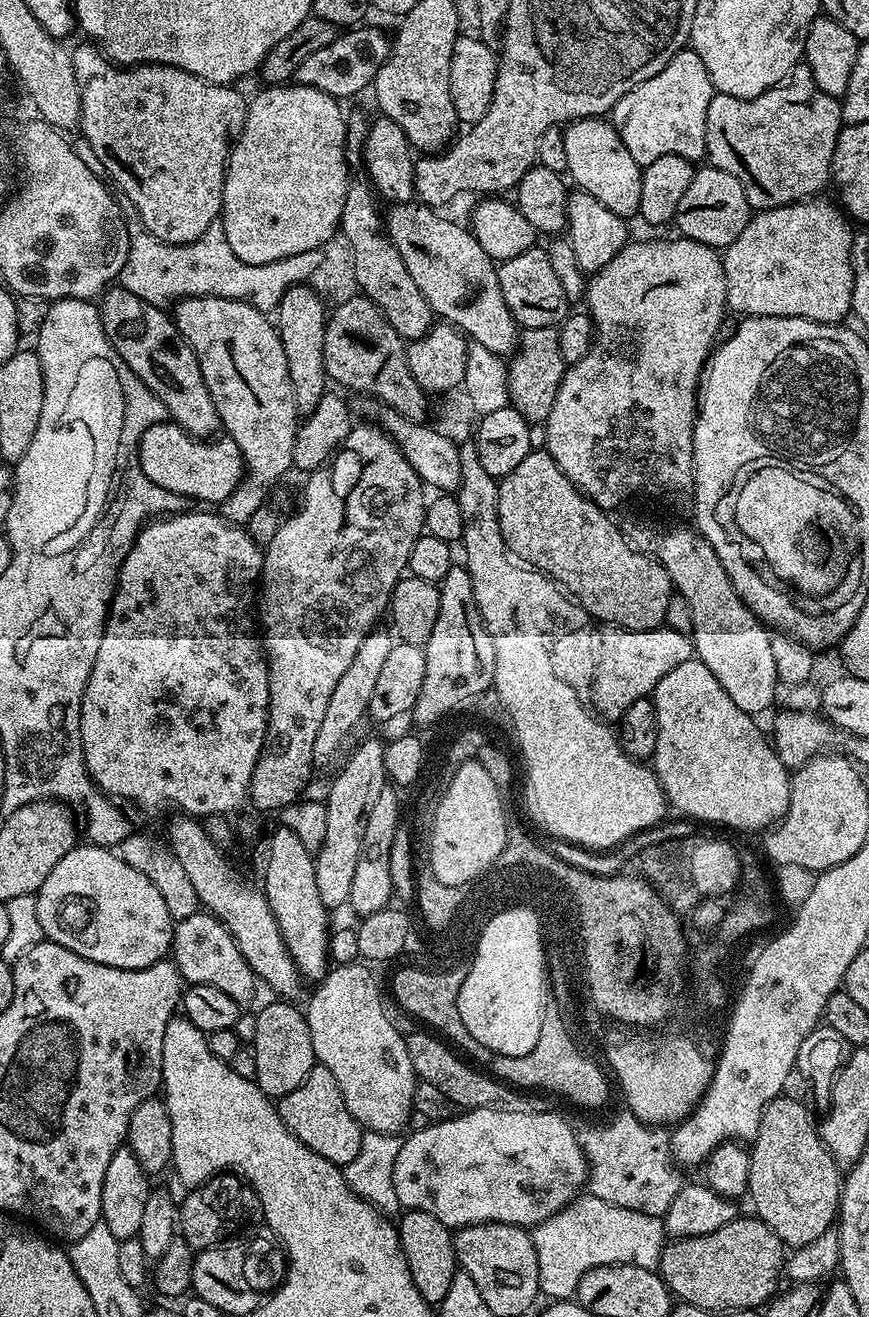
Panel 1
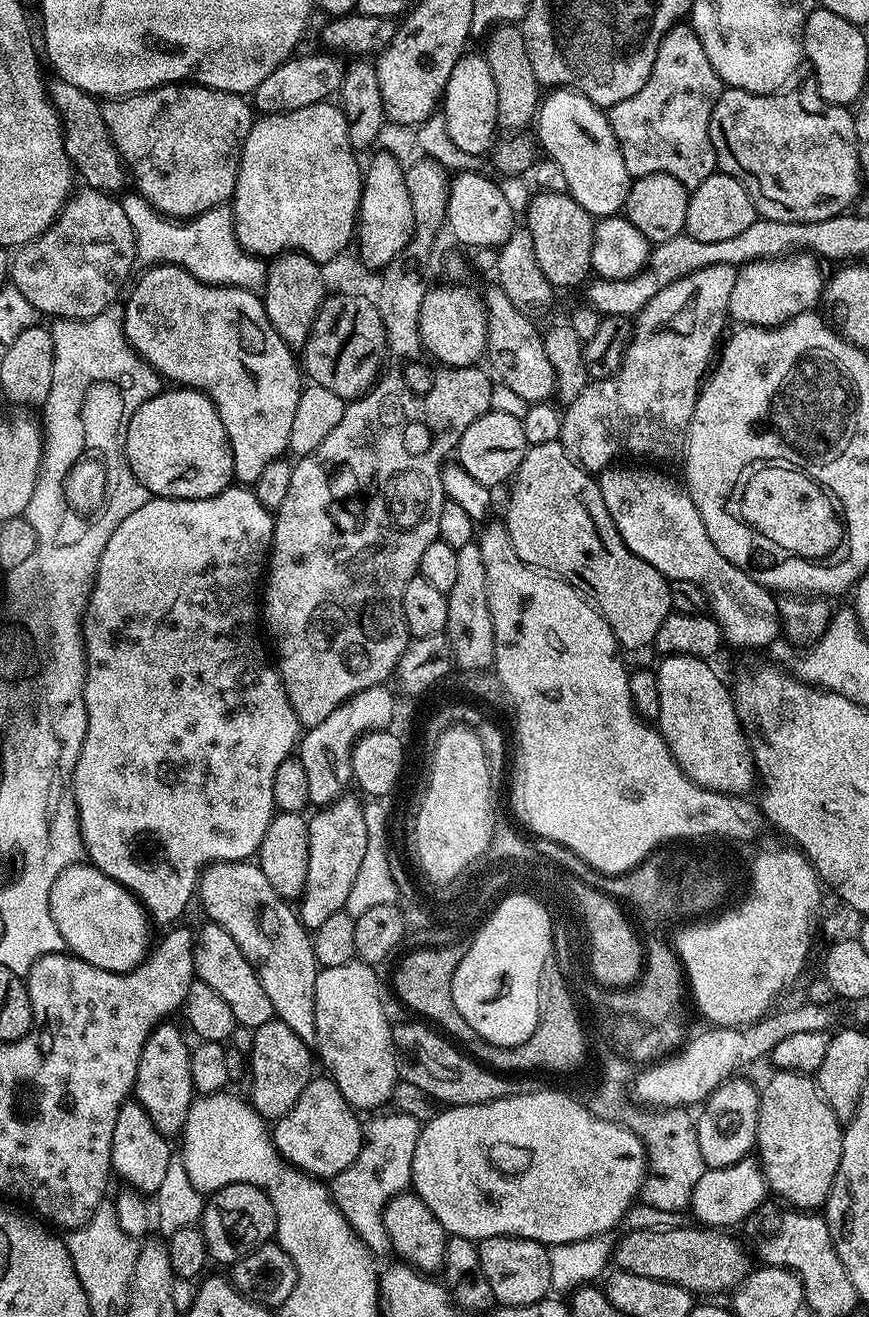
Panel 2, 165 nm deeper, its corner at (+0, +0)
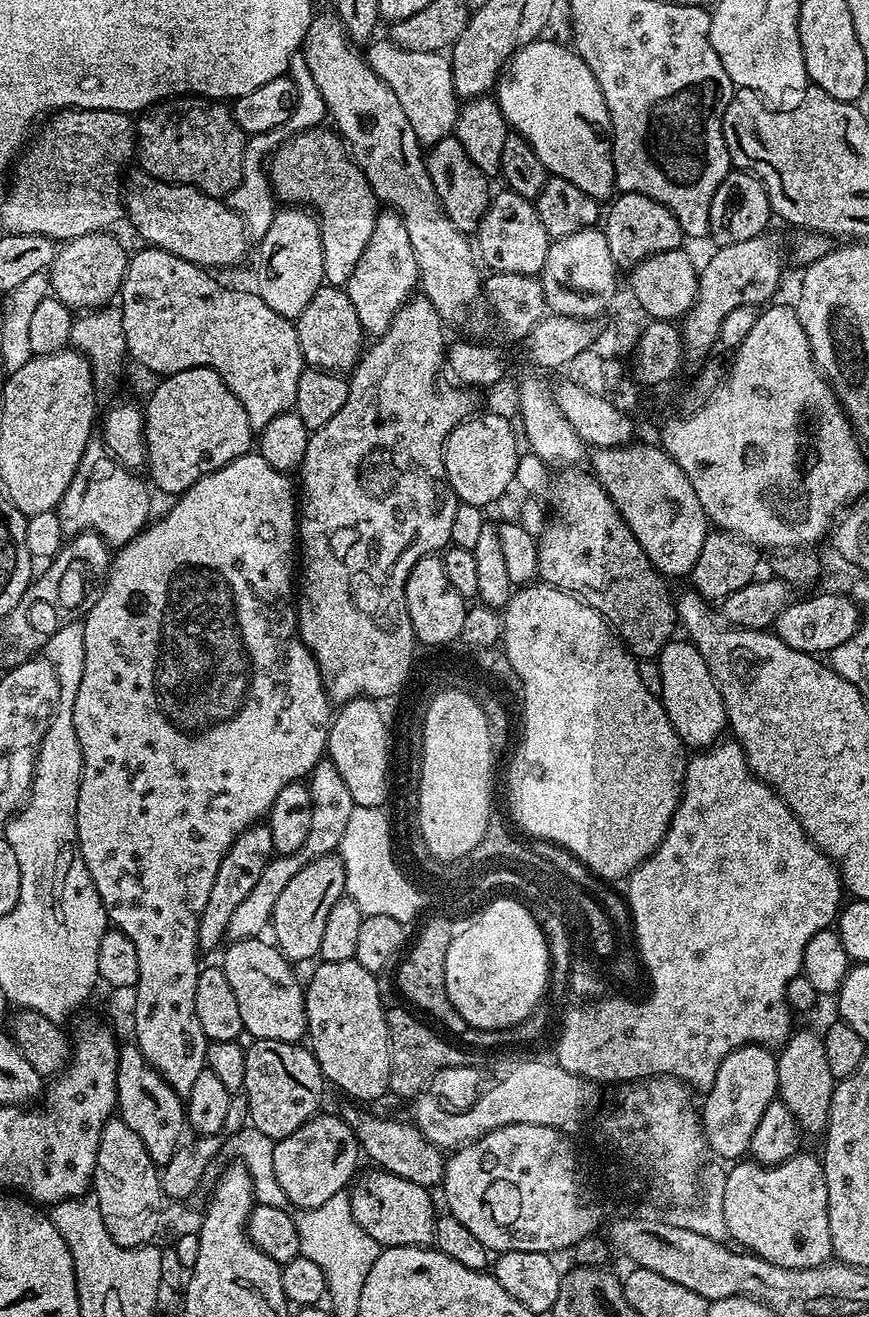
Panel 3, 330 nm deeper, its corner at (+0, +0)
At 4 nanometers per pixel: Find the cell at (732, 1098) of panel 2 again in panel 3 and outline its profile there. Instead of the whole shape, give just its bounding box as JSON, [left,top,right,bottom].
[702,1044,777,1162]

